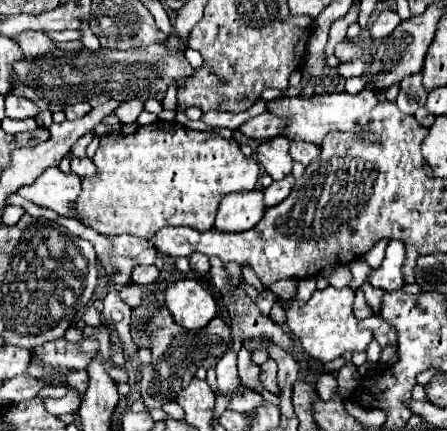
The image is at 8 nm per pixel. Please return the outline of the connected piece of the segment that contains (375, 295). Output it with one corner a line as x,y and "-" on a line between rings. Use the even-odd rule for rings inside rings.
365,281
361,287
357,287
357,289
363,291
363,295
365,295
367,303
371,305
371,309
373,309
373,311
379,311
379,305
381,305
381,299
383,299
385,291
383,291
383,289
375,289
373,285
367,285
367,281

